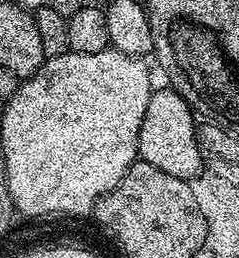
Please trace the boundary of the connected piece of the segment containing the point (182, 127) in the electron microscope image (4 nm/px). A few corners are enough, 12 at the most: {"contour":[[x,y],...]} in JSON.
{"contour":[[150,93],[138,159],[187,182],[203,171],[195,113]]}

